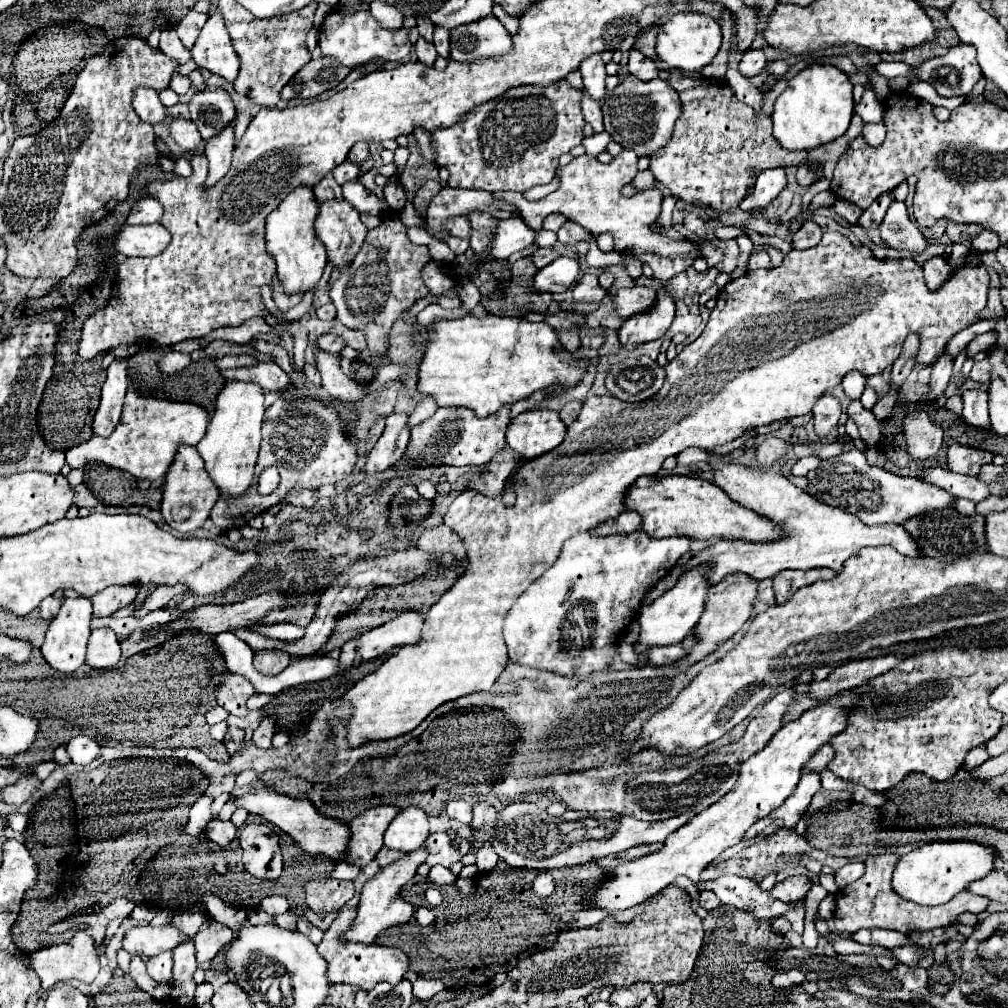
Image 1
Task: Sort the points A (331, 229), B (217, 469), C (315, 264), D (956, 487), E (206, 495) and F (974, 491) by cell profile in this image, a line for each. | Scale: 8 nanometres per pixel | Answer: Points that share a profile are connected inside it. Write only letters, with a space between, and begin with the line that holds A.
A
B
C
D F
E

